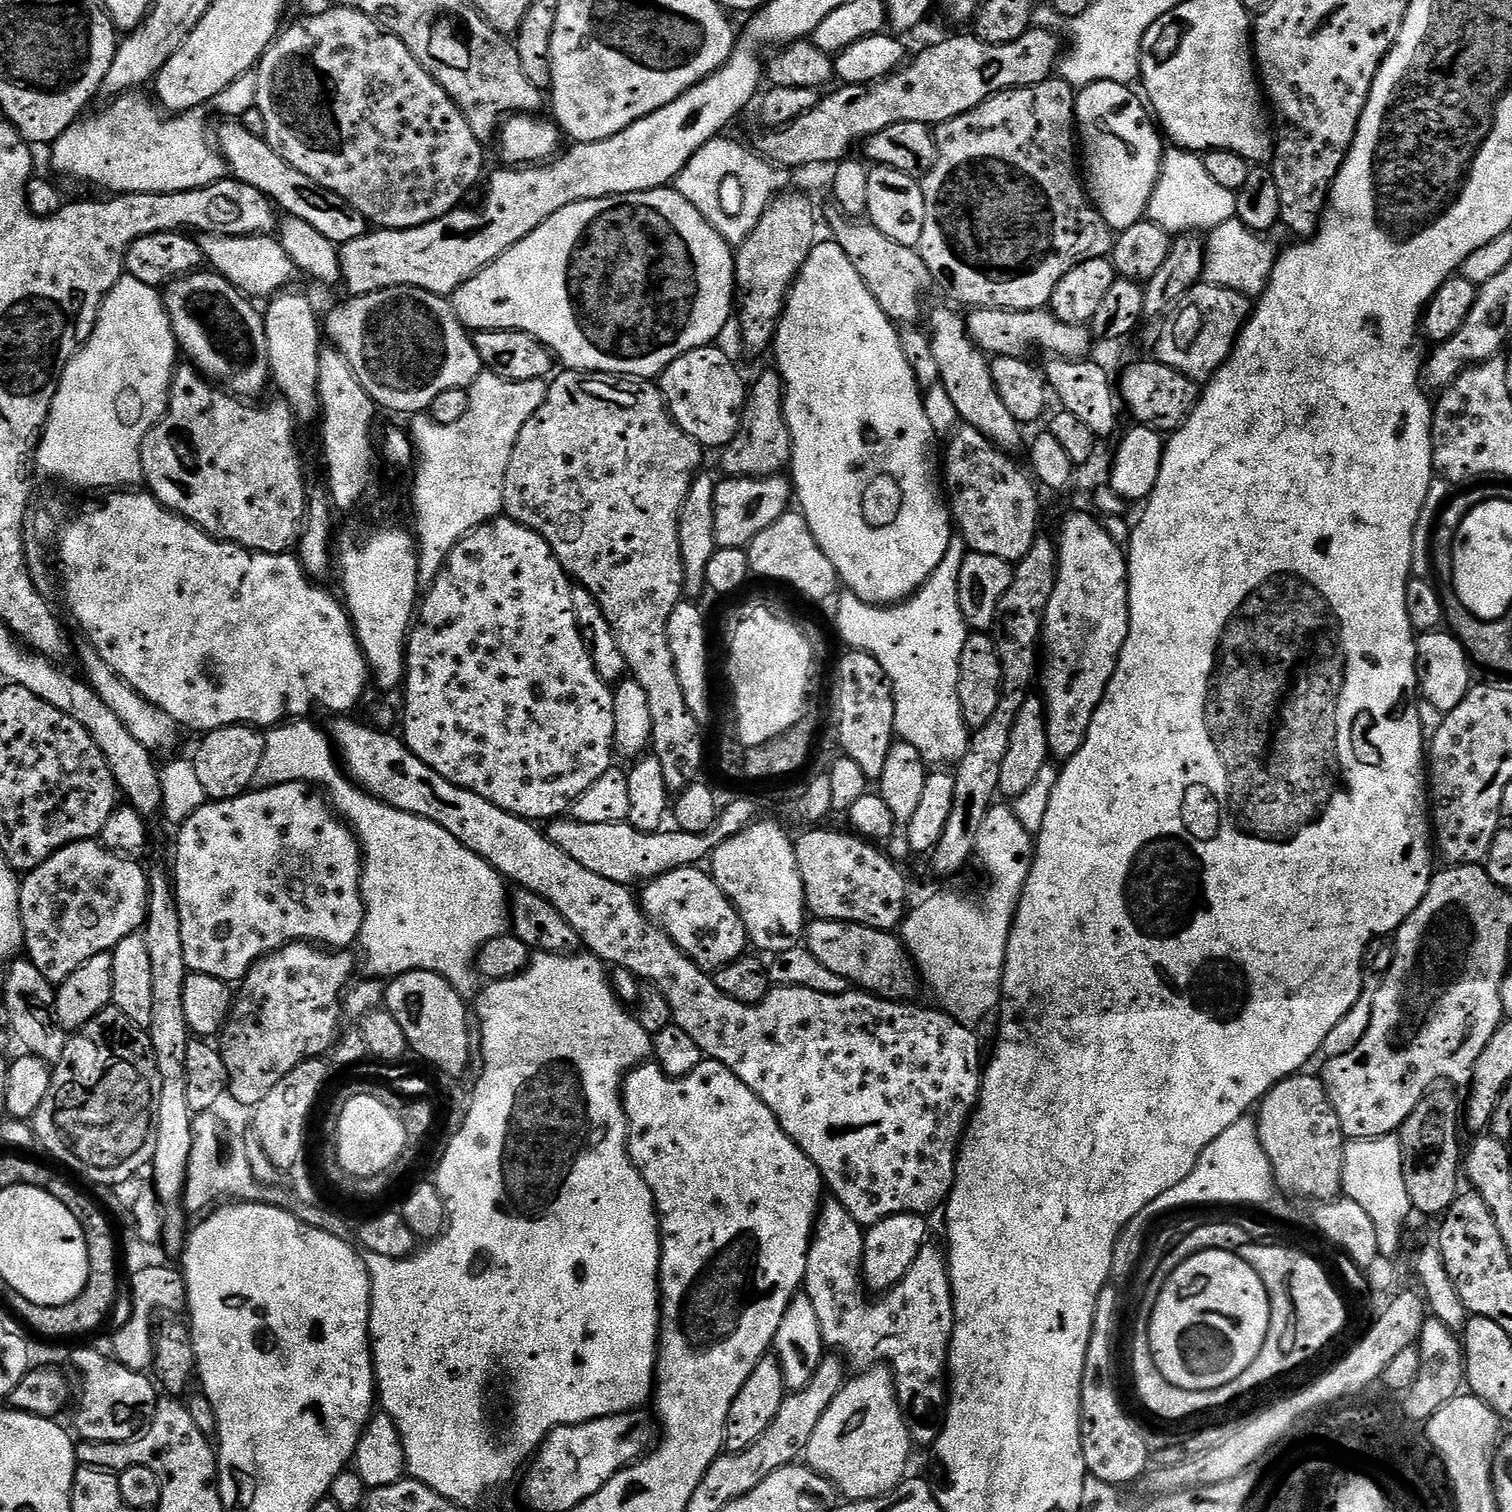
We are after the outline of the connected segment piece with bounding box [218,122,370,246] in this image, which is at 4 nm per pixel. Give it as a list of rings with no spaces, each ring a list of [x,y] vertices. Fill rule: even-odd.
[[[224,123],[226,124],[220,128],[218,150],[224,157],[224,163],[228,165],[229,173],[235,179],[246,182],[246,186],[254,186],[254,190],[266,194],[281,213],[294,218],[302,218],[302,222],[310,222],[310,226],[314,226],[314,230],[318,230],[318,234],[322,234],[322,238],[330,238],[330,242],[334,245],[354,242],[354,238],[362,238],[369,232],[370,221],[364,217],[362,210],[358,210],[350,202],[346,202],[346,198],[334,194],[334,190],[326,190],[326,186],[314,182],[314,178],[306,178],[306,174],[302,174],[302,170],[294,170],[294,166],[290,166],[290,162],[286,162],[286,158],[282,158],[270,147],[265,137],[250,134],[245,130],[243,123]]]

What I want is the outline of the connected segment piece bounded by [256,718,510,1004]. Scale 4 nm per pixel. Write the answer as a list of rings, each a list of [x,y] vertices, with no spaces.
[[[300,718],[295,722],[284,722],[279,726],[273,726],[267,729],[264,737],[262,766],[258,766],[256,779],[264,786],[285,784],[286,782],[294,782],[295,780],[303,780],[306,784],[319,786],[321,789],[326,790],[327,797],[330,799],[335,811],[354,829],[360,841],[360,847],[364,853],[364,868],[360,881],[360,890],[363,894],[364,902],[364,920],[358,944],[359,947],[362,946],[364,950],[364,958],[368,970],[367,975],[372,978],[389,980],[394,976],[401,976],[403,973],[415,972],[417,970],[438,973],[439,976],[445,977],[451,982],[455,992],[465,1003],[473,1003],[472,1000],[477,998],[480,984],[482,985],[479,973],[474,969],[476,956],[480,952],[480,948],[484,946],[486,942],[492,941],[495,937],[505,935],[510,924],[510,900],[508,897],[508,889],[506,890],[504,886],[504,884],[506,885],[505,879],[496,868],[490,866],[480,855],[474,854],[466,845],[458,842],[448,830],[443,830],[442,826],[438,826],[433,820],[424,819],[421,816],[412,815],[409,812],[392,808],[389,804],[380,800],[378,796],[365,791],[358,784],[353,784],[352,781],[348,779],[343,767],[341,767],[337,757],[334,755],[334,745],[330,739],[329,733],[325,731],[325,729],[323,732],[318,725],[311,724],[310,721],[311,719],[308,718]]]

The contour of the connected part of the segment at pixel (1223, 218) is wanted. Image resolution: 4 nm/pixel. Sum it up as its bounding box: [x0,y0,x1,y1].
[1146,146,1236,234]

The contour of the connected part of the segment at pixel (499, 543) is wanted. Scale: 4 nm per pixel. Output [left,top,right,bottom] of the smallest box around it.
[402,518,616,822]

